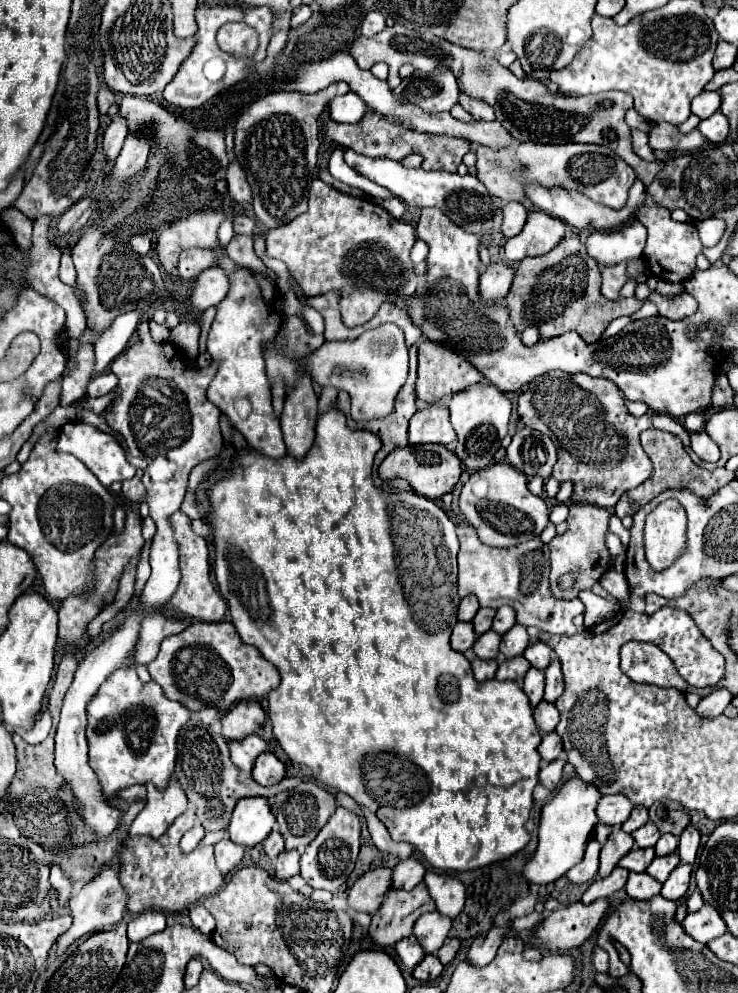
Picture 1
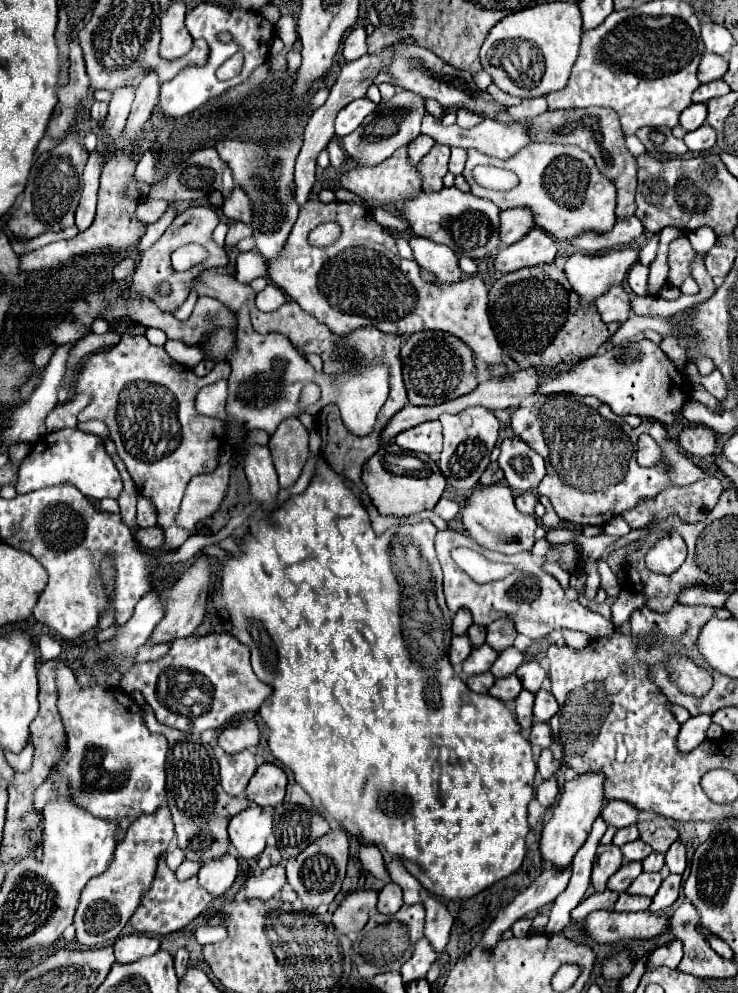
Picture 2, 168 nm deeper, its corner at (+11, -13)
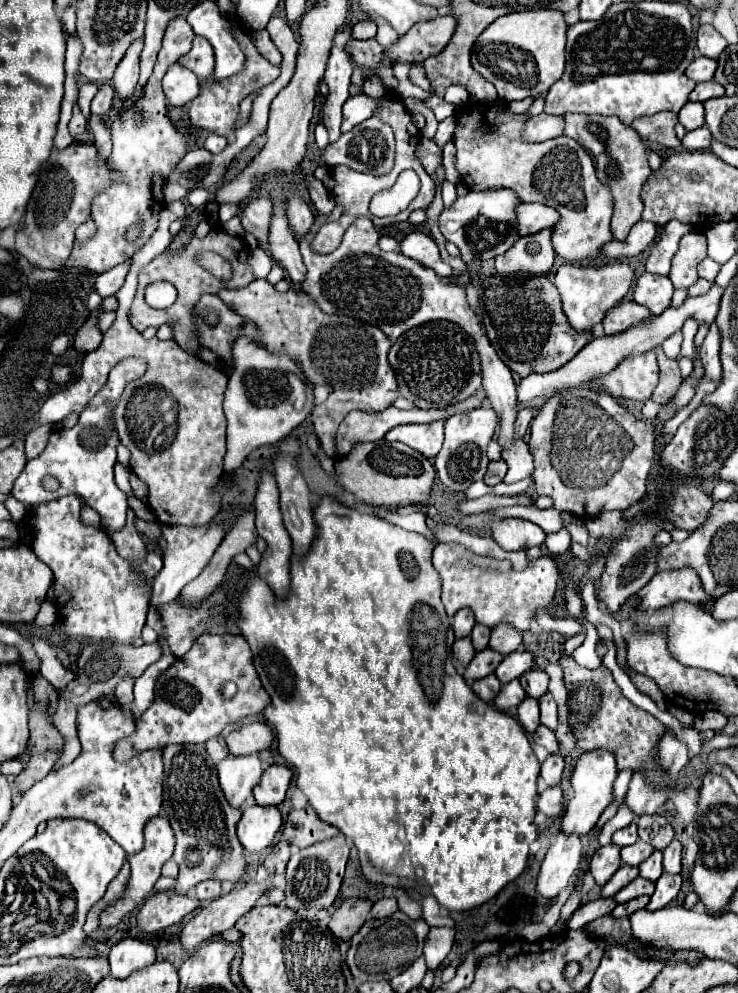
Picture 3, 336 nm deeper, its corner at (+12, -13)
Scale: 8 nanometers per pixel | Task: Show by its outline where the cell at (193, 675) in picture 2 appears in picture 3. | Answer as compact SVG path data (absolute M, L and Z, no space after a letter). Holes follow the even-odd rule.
M205 633L193 643L193 647L183 657L175 659L175 663L165 673L159 675L159 679L155 683L155 701L141 715L141 719L137 719L137 731L129 739L131 745L121 745L121 741L117 743L115 759L127 761L137 751L155 749L155 747L163 749L165 745L171 745L171 743L175 743L175 745L205 743L207 739L221 735L229 725L241 721L249 715L261 713L267 707L267 703L269 703L269 695L263 689L259 675L253 667L253 659L251 659L247 641L241 635L231 635L231 633L223 633L223 635Z

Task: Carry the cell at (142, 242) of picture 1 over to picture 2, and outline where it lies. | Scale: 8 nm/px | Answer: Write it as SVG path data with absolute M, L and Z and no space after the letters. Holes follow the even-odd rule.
M126 257L124 261L120 261L116 267L114 267L114 279L116 281L122 281L122 279L126 279L126 277L130 277L132 275L132 271L134 271L134 259L130 259L130 257Z

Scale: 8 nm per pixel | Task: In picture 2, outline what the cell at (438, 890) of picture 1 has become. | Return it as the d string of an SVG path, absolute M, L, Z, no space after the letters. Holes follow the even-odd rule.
M432 895L424 897L424 908L424 937L430 941L434 951L442 951L450 939L450 929L454 919L448 913L448 909Z

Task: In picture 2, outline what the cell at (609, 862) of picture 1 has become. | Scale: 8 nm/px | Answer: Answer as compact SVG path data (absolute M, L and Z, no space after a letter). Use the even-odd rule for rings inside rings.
M614 843L598 847L598 855L592 867L592 885L596 887L596 891L606 889L606 881L610 879L610 875L614 875L620 869L622 863L624 863L622 851Z

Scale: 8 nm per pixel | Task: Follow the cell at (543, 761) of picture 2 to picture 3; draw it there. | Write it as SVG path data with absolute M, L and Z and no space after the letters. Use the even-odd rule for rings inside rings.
M559 753L549 755L545 759L545 763L541 765L541 777L545 779L545 783L551 785L559 785L561 781L561 773L563 773L563 757Z

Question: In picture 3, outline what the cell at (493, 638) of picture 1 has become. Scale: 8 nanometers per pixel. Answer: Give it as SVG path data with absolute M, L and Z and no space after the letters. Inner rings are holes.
M487 647L483 651L477 651L475 657L471 659L471 663L465 667L463 677L467 681L475 681L475 679L487 677L487 675L491 675L495 671L495 667L501 663L501 659L503 659L503 655L499 655L491 647Z

